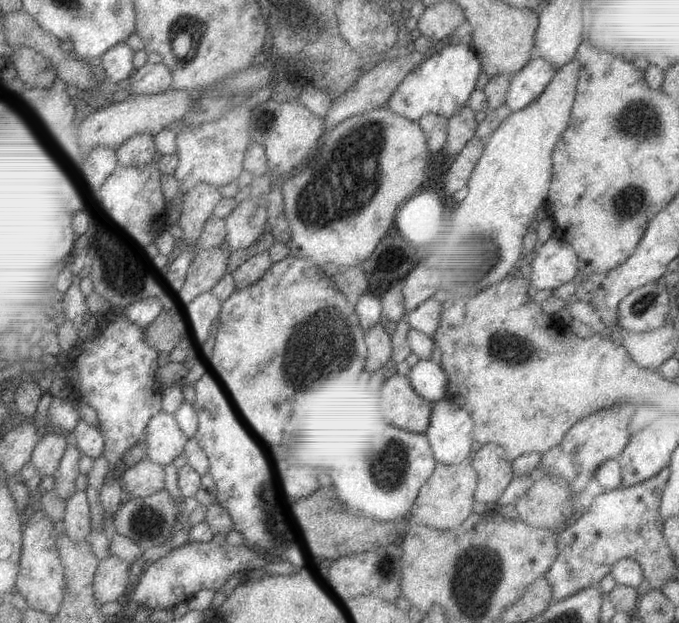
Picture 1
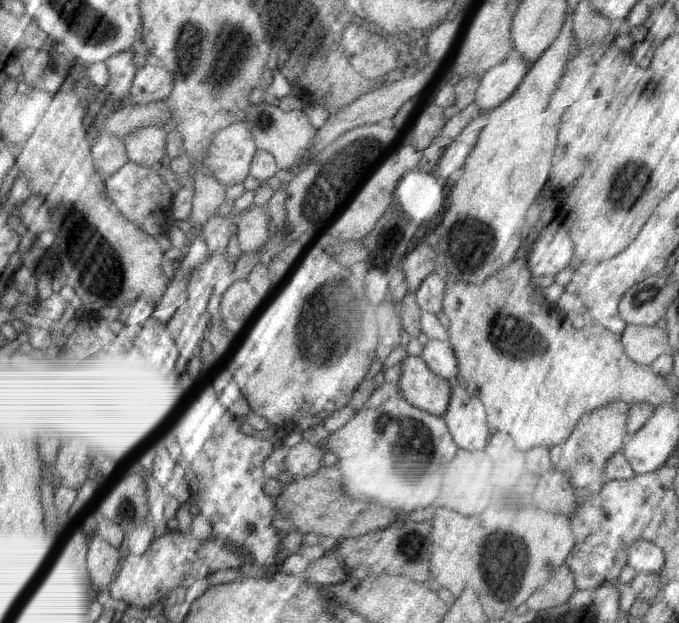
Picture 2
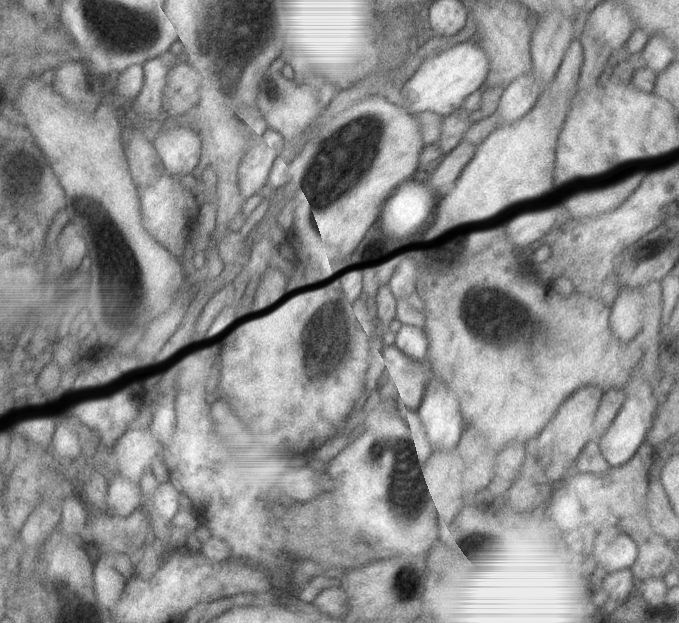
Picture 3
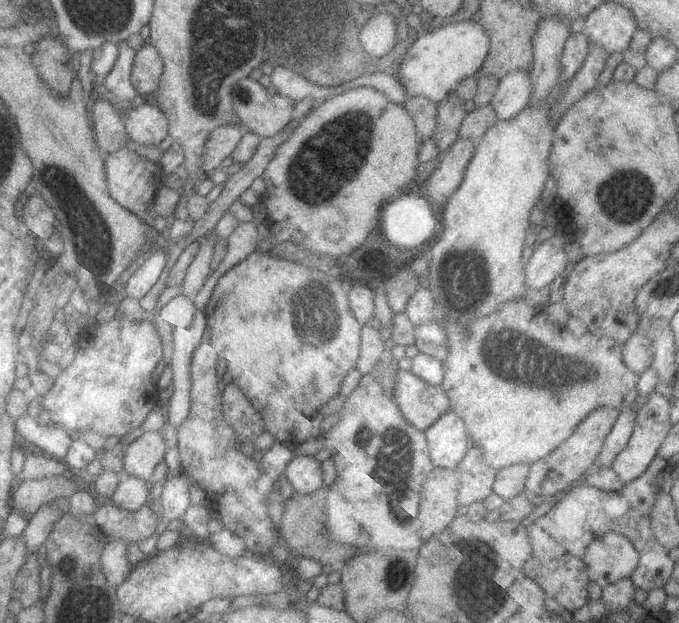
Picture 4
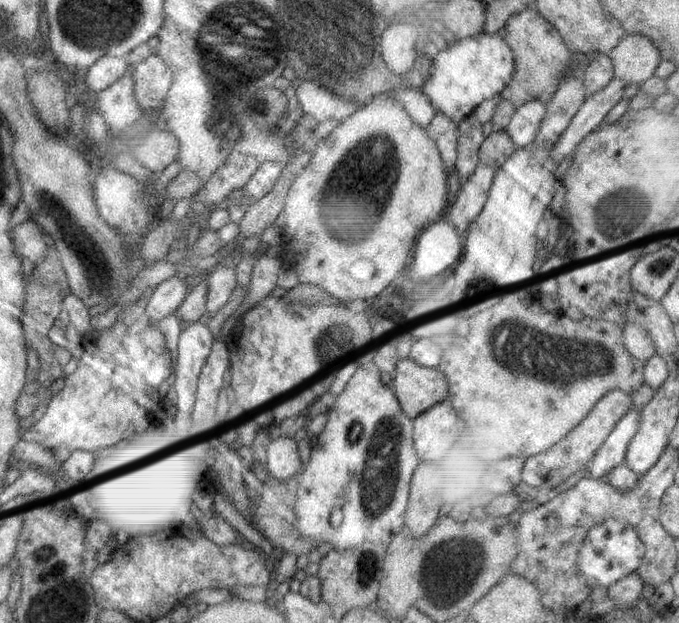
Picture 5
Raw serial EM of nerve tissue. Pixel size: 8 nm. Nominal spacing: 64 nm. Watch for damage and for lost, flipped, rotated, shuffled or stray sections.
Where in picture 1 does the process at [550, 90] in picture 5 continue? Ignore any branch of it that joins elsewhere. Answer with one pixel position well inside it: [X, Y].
[506, 39]

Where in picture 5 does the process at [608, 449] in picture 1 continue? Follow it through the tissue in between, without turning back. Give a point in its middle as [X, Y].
[546, 471]

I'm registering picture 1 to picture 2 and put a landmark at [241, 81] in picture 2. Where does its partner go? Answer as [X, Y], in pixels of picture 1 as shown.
[232, 75]

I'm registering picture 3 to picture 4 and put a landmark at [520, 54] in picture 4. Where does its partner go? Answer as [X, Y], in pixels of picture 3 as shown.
[521, 67]

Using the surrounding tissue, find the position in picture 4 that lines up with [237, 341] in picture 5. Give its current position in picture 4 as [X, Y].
[214, 305]

